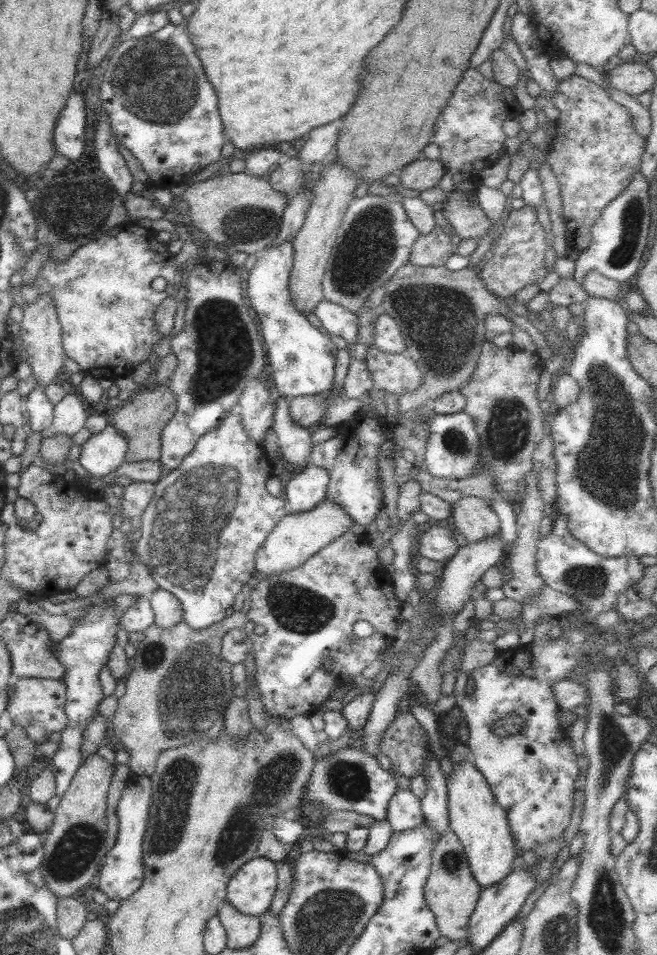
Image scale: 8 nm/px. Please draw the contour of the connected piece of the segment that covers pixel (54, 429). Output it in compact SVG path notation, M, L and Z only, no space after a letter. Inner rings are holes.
M66 394L65 397L54 405L52 424L42 431L41 436L46 439L56 434L64 434L72 439L81 432L86 424L86 410L81 396Z

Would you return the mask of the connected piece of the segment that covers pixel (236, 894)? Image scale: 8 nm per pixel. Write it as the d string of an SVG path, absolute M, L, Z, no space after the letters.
M264 857L245 862L227 884L227 902L262 922L277 889L276 863Z

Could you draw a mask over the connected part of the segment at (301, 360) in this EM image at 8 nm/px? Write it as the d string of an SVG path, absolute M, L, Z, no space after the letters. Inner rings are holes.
M293 241L269 246L258 253L255 267L248 276L246 294L259 325L265 354L270 361L270 380L287 398L327 394L335 377L335 354L338 348L321 328L314 327L291 299L289 280L293 269Z

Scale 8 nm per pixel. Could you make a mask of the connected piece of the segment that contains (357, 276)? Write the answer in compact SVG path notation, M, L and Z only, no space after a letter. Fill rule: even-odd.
M367 194L365 196L353 197L348 205L342 224L338 229L338 237L333 247L334 252L330 253L325 273L321 283L323 286L323 298L327 301L339 304L354 314L358 314L360 308L367 301L372 290L383 286L383 284L404 264L411 262L410 253L412 246L420 235L417 228L408 218L403 204L394 198L390 200L385 196Z

